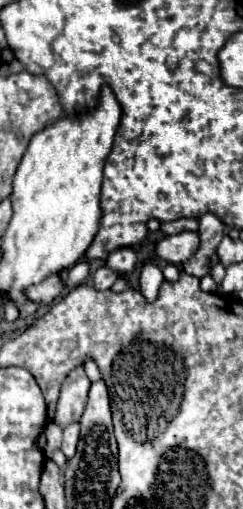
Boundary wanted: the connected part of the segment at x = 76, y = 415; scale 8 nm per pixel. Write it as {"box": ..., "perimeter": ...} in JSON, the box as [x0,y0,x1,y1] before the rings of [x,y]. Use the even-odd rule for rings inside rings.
{"box":[54,366,90,428],"perimeter":[[[76,366],[64,380],[62,390],[60,390],[60,400],[58,400],[58,408],[54,414],[54,422],[64,428],[72,422],[78,422],[84,406],[86,406],[86,396],[88,396],[88,388],[90,388],[90,380],[84,374],[82,366]]]}

